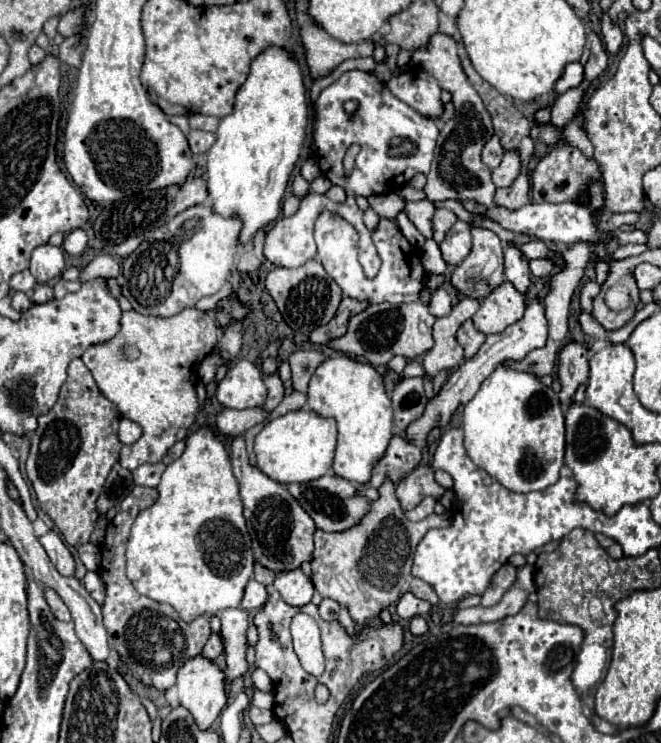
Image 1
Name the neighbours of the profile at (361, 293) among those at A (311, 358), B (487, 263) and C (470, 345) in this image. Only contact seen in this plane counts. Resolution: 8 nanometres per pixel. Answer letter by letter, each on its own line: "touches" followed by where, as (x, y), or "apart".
A: apart
B: apart
C: apart

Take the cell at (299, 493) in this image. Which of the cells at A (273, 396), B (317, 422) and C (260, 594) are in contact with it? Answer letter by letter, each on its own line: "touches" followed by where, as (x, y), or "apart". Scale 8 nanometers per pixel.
A: apart
B: touches (308, 481)
C: apart

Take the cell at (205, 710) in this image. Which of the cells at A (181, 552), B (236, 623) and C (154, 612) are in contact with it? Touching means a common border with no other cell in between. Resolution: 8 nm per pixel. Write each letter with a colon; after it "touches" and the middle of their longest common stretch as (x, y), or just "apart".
A: apart
B: touches (225, 683)
C: touches (183, 663)

